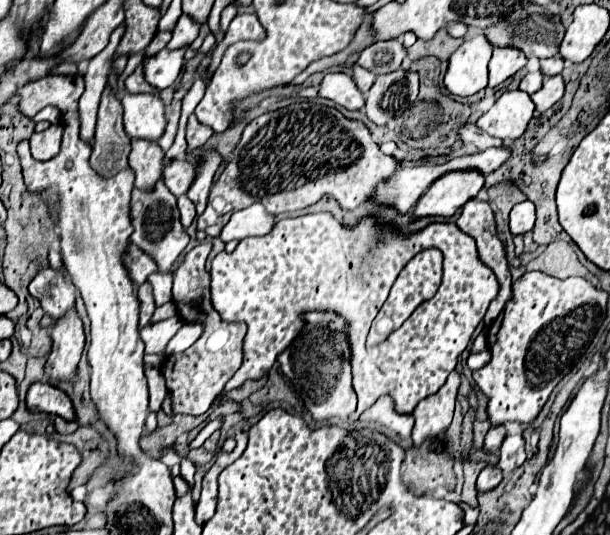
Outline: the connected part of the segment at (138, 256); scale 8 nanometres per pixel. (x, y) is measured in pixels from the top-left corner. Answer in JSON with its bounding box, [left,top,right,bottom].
[125,244,157,286]

